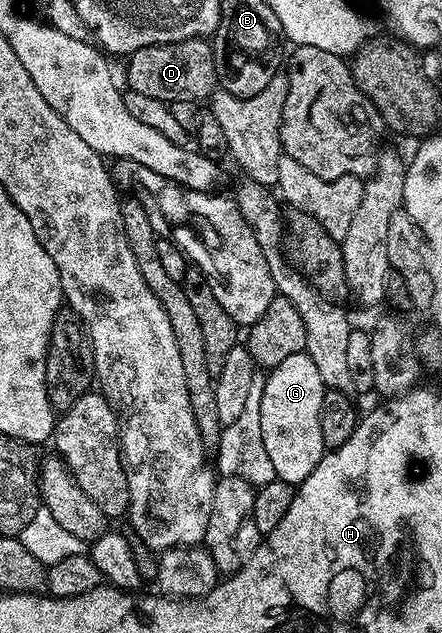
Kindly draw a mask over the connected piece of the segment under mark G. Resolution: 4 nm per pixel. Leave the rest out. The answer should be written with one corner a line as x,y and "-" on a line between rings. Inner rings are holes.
304,351
279,361
263,379
261,405
262,435
267,454
274,465
276,478
284,483
300,485
319,465
327,450
323,433
319,429
319,409
323,409
323,397
327,390
315,361

